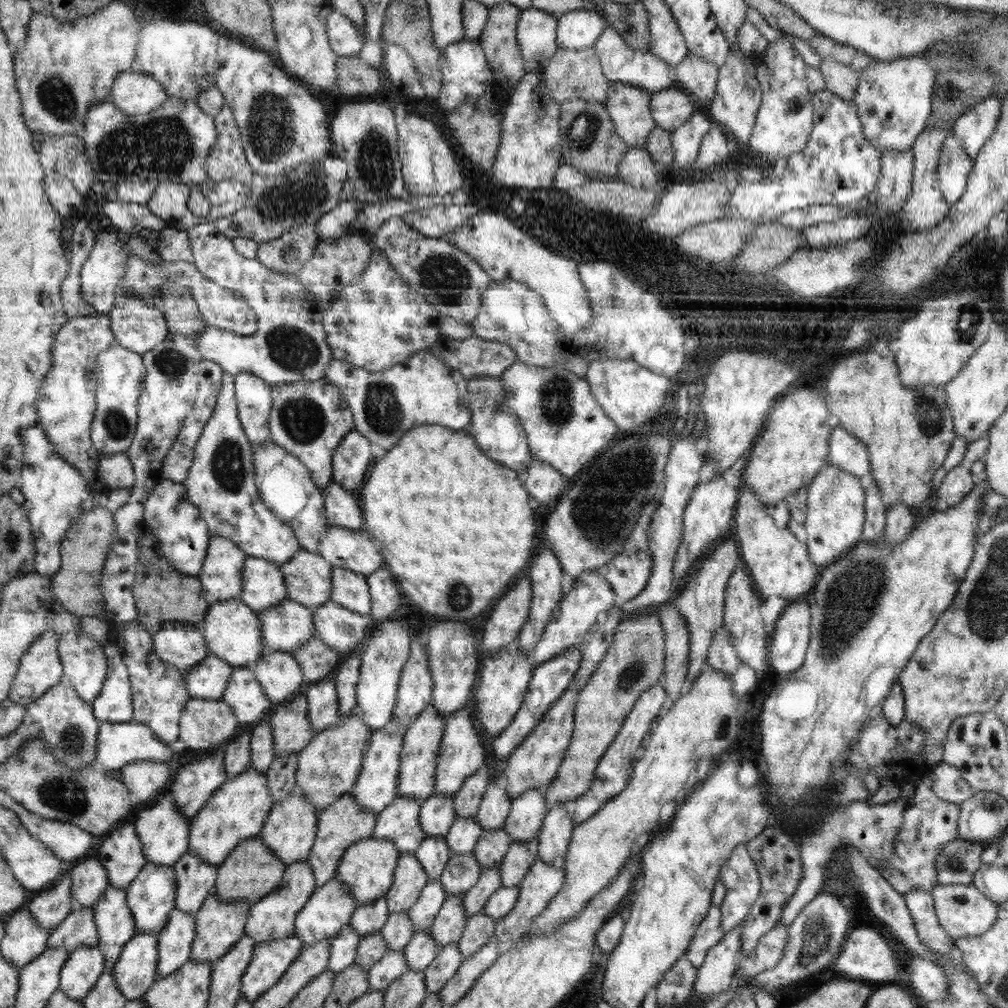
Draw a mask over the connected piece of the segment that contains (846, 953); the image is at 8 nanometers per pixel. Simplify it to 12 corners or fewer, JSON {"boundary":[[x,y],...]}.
{"boundary":[[874,930],[847,933],[835,976],[900,980],[896,952]]}

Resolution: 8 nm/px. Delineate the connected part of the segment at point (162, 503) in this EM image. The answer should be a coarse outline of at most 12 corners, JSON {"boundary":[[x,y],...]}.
{"boundary":[[158,481],[142,522],[196,577],[211,534],[183,483]]}

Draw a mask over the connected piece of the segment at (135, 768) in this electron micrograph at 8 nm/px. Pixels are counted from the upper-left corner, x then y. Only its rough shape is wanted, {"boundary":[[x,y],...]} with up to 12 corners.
{"boundary":[[135,761],[120,770],[134,802],[156,800],[172,780],[168,763]]}

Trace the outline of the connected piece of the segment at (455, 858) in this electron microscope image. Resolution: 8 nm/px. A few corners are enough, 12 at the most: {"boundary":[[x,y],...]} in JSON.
{"boundary":[[474,852],[452,855],[439,881],[445,895],[465,894],[482,867]]}

